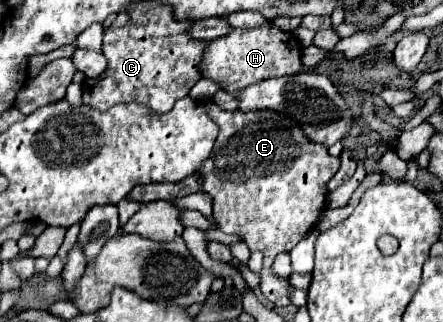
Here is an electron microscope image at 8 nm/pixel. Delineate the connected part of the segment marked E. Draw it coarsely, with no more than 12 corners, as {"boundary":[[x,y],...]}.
{"boundary":[[206,113],[212,157],[128,199],[212,197],[224,233],[292,251],[340,157],[280,113]]}

